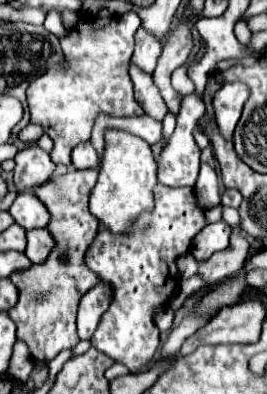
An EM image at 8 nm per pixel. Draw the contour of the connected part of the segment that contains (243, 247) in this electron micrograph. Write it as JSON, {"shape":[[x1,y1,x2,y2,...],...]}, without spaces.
{"shape":[[234,227,230,235,230,245,224,251,214,253,206,263,198,265,198,273,204,277,208,287,214,287,214,283,236,275,248,257,248,247,250,245,244,239,242,227]]}

